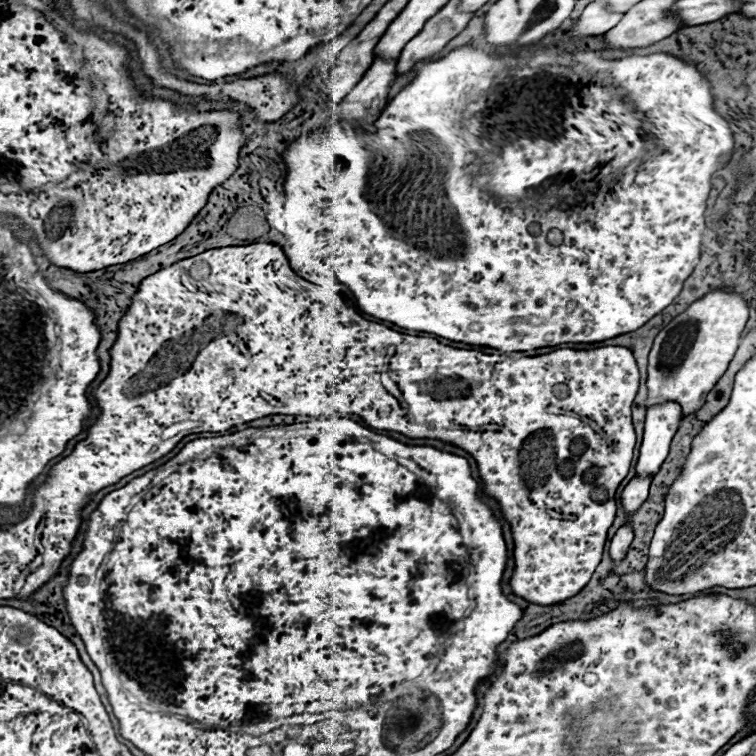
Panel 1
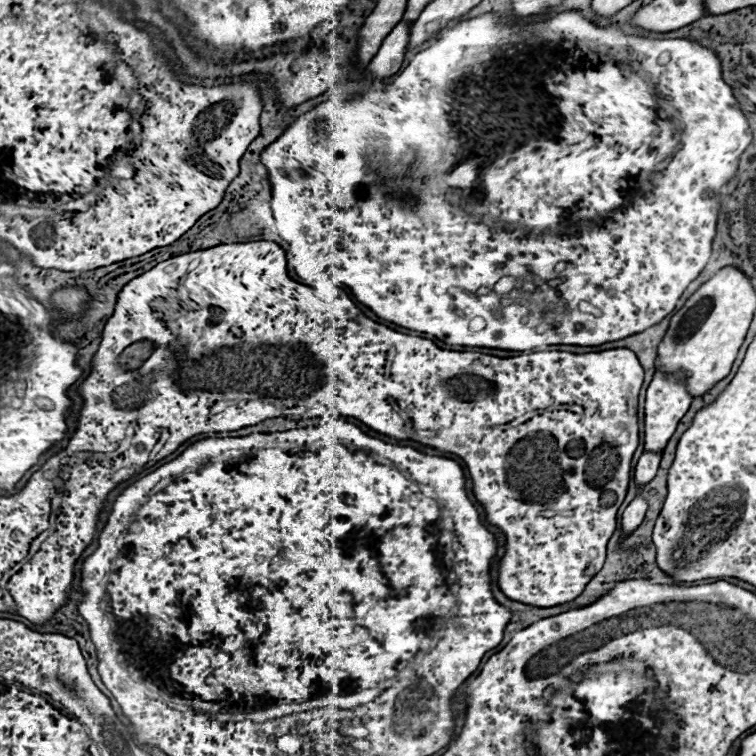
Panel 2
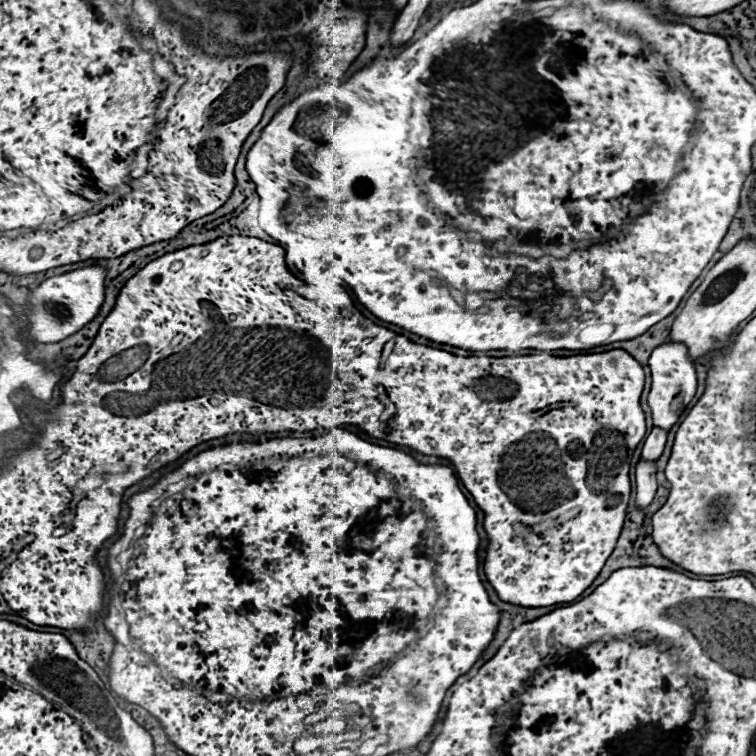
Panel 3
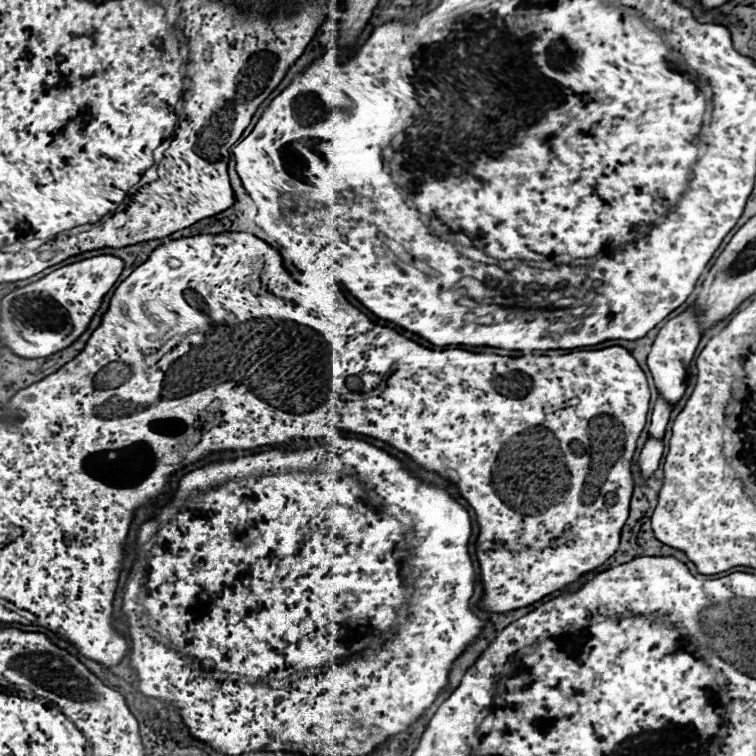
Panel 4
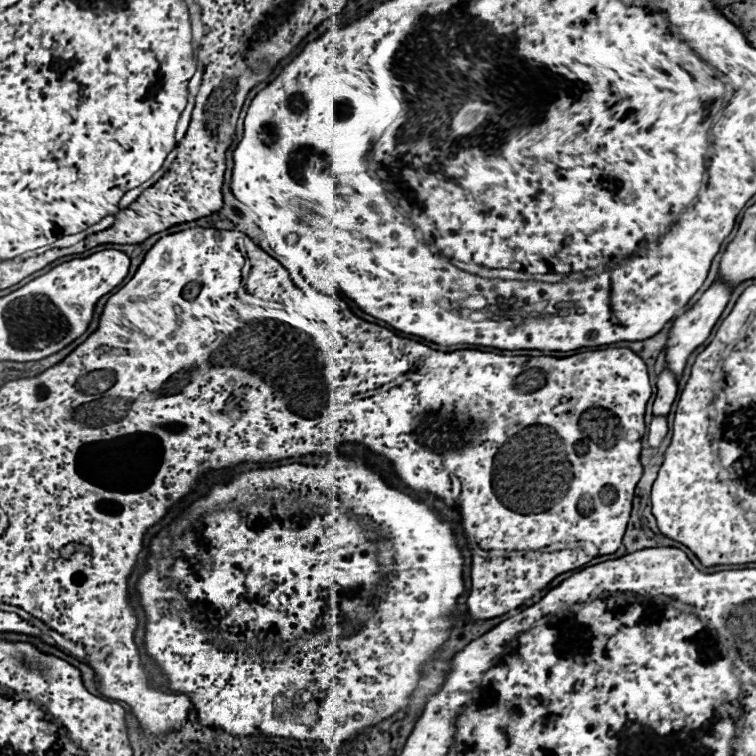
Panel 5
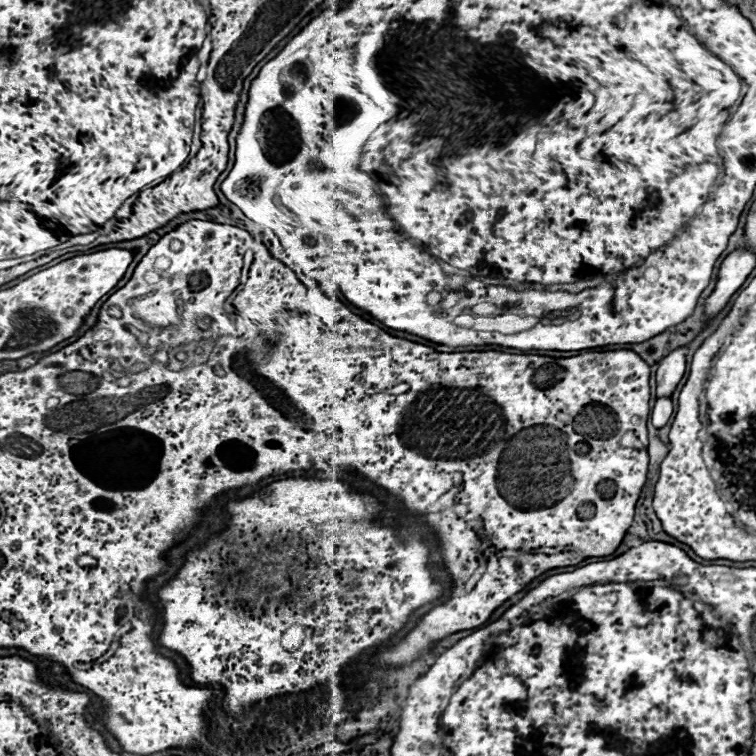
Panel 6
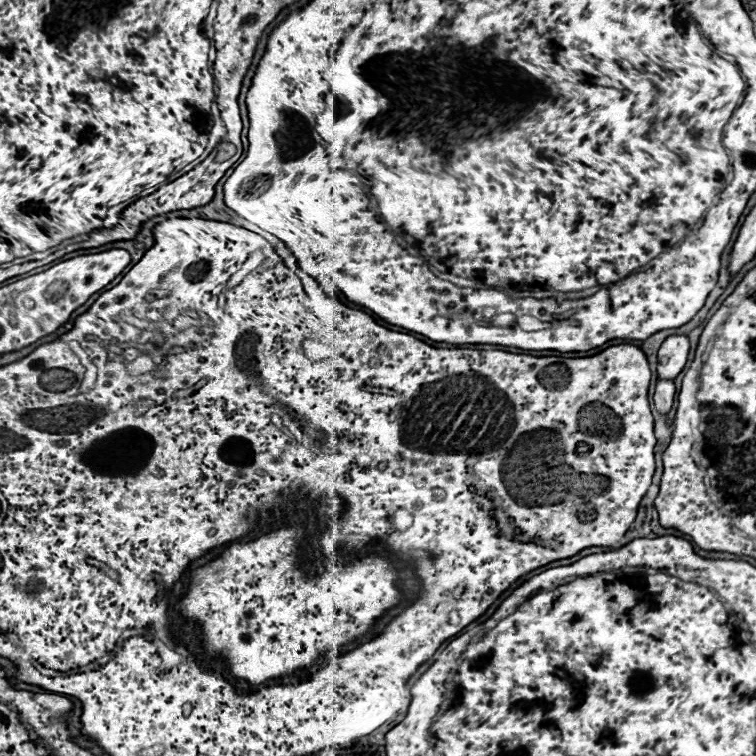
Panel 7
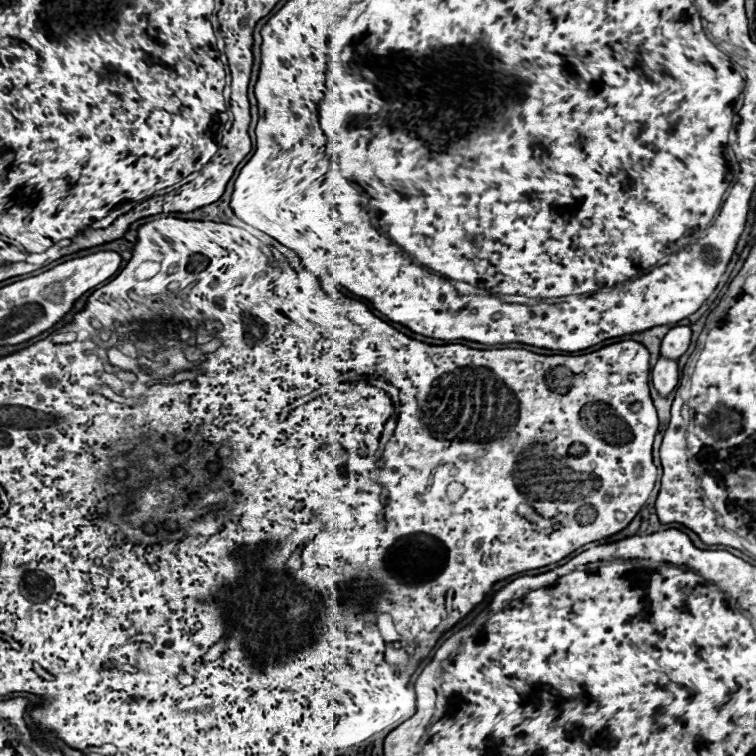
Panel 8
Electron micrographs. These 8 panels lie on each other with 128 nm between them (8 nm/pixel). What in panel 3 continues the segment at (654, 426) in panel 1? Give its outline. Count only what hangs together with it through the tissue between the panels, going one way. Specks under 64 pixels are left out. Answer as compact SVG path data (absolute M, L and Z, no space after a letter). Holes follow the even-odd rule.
M664 340L660 346L652 350L648 366L652 370L652 390L648 396L652 420L654 426L660 426L668 432L676 424L680 412L690 404L696 392L696 370L688 358L688 348L682 342L672 342L672 340Z

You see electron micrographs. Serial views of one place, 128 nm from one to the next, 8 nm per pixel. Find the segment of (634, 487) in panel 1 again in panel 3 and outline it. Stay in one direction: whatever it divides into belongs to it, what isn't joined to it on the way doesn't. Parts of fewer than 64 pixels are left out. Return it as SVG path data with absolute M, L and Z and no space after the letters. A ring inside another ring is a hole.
M652 428L652 432L646 436L644 440L644 448L642 448L642 458L644 460L658 460L662 450L664 450L664 442L666 442L666 434L662 432L662 428Z

